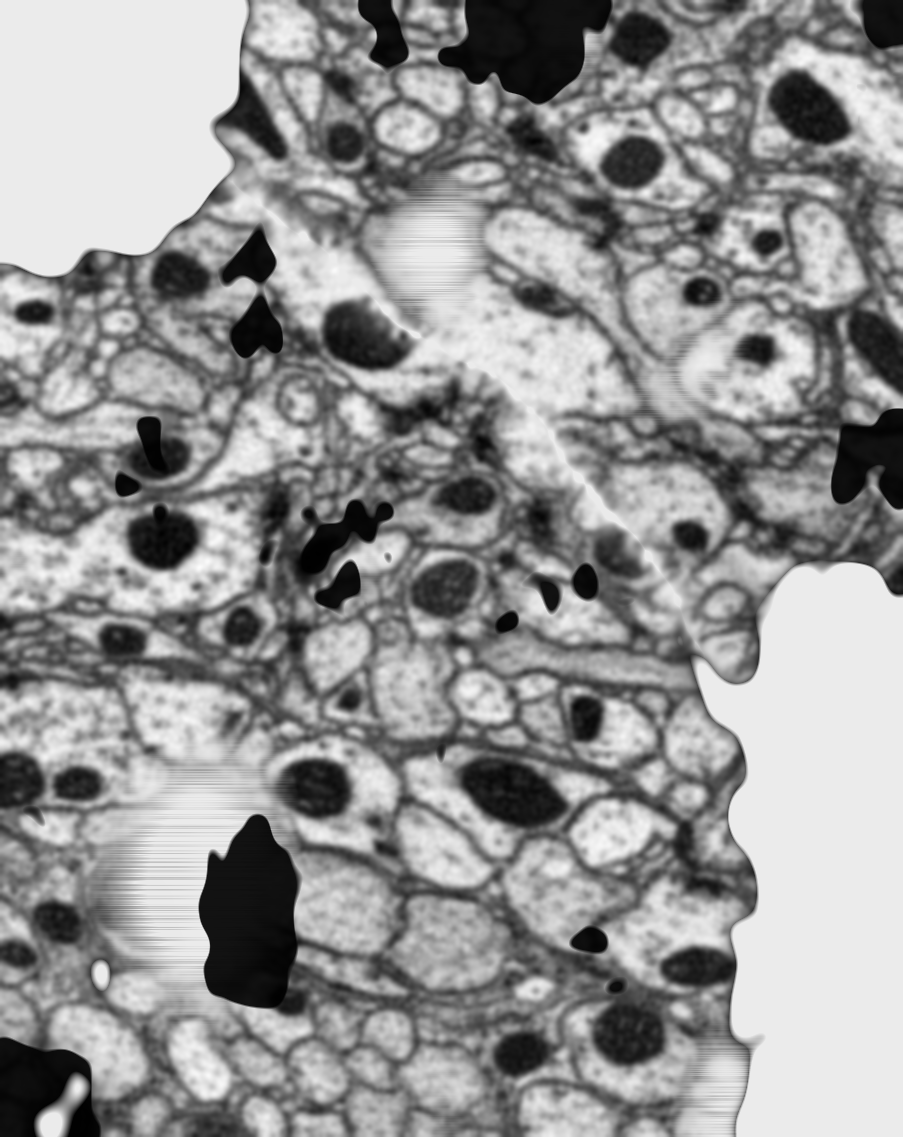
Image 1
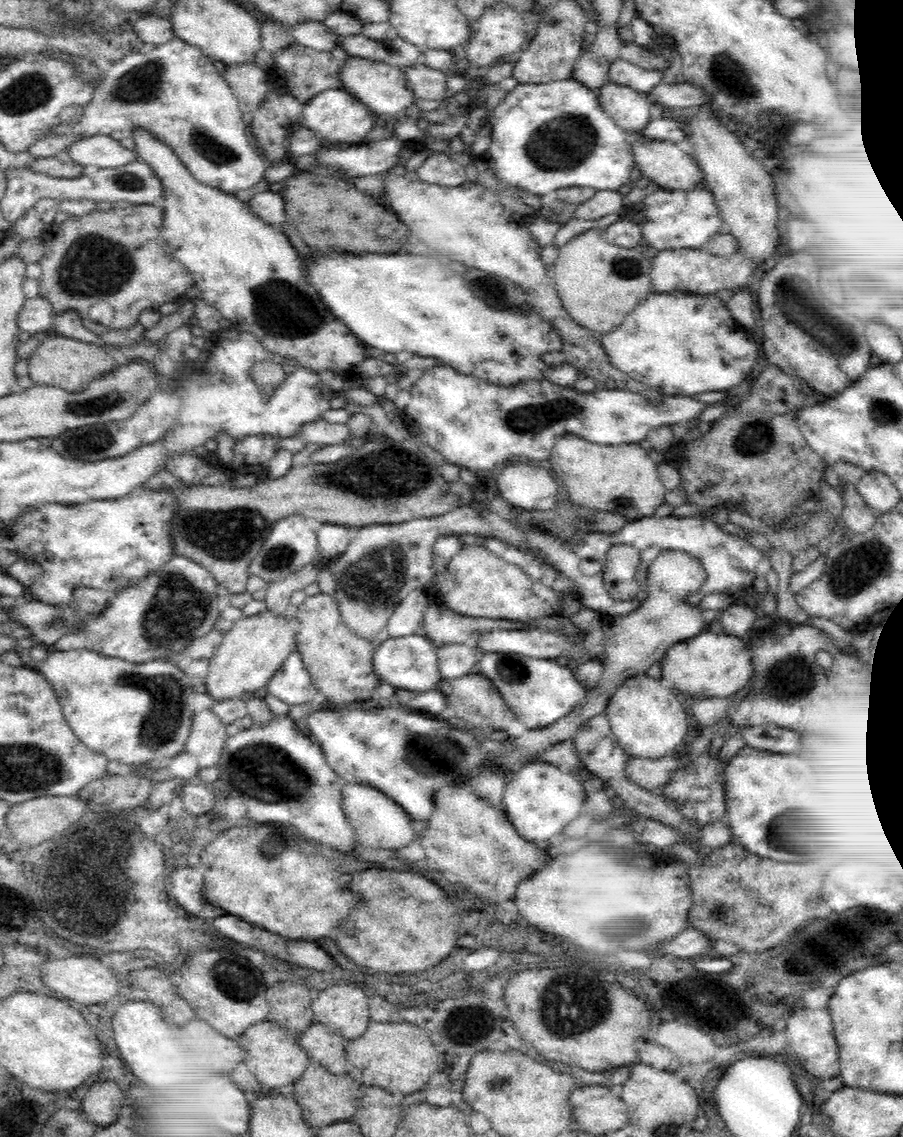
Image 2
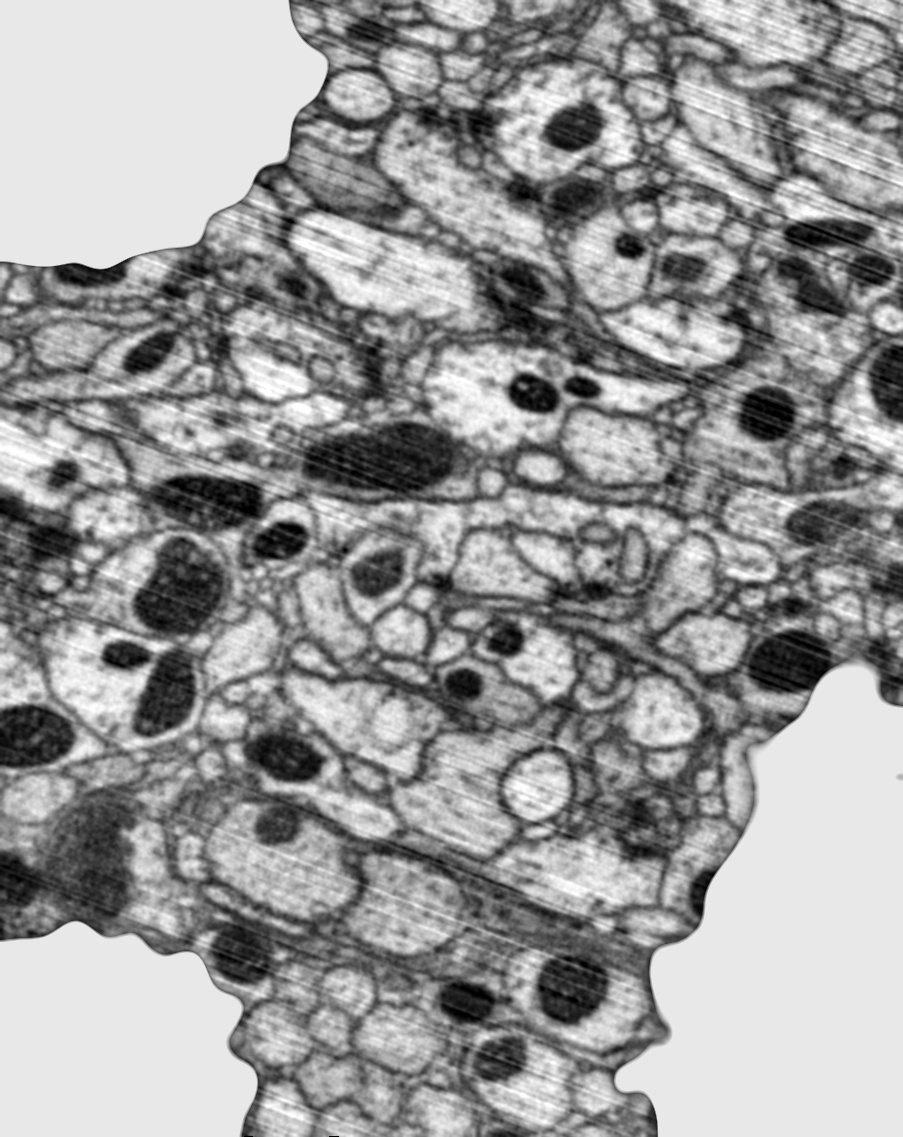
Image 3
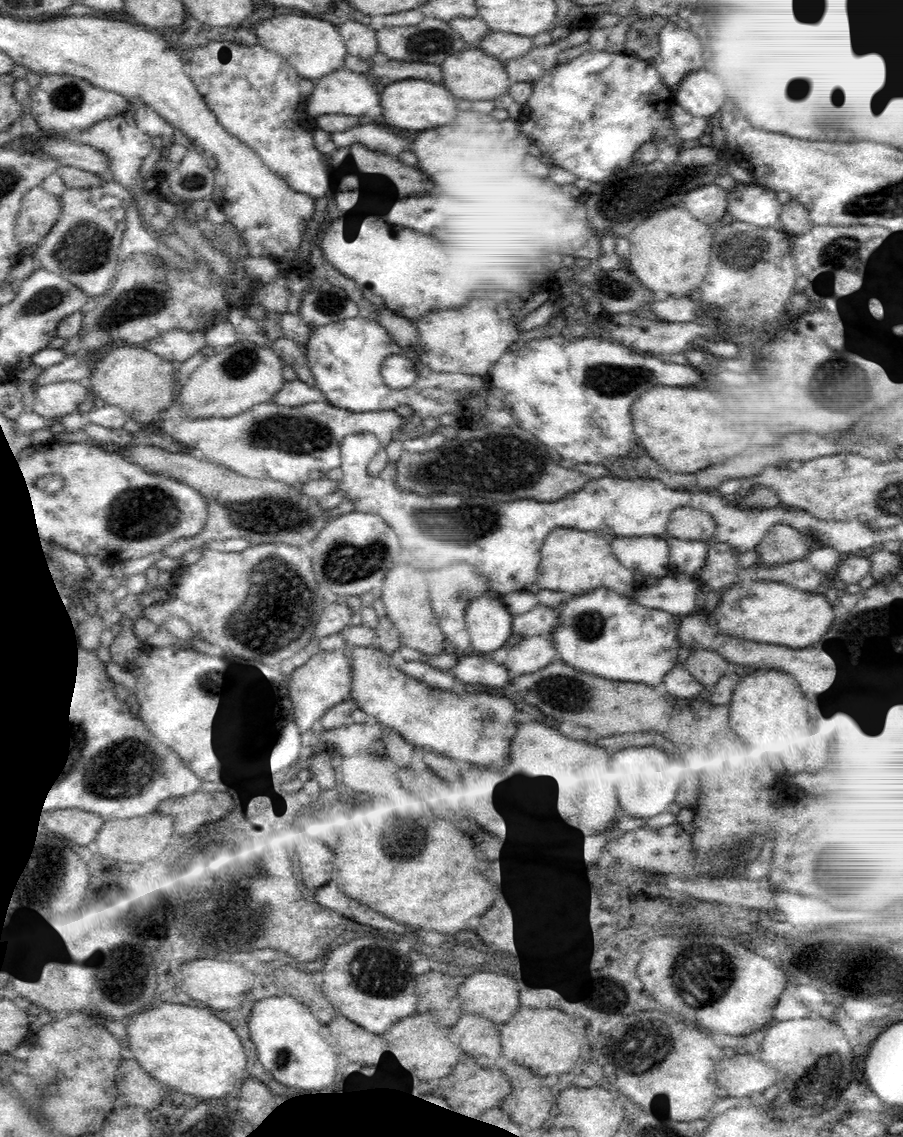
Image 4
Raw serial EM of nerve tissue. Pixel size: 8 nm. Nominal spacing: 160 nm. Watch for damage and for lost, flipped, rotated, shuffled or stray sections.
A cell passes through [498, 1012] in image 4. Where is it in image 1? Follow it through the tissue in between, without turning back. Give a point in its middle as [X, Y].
[392, 1031]

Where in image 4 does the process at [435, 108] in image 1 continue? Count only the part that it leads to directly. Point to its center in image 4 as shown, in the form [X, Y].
[473, 75]

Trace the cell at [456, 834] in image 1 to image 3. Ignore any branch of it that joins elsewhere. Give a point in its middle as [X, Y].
[368, 777]

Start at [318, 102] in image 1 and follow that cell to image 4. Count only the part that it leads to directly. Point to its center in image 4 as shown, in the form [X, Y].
[347, 93]

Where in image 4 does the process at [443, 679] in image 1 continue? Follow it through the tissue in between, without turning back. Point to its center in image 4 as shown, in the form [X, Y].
[405, 593]

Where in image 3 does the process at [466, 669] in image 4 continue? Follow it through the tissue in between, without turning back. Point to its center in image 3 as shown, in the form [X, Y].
[406, 670]

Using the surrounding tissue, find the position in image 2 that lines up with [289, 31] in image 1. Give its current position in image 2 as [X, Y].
[213, 21]

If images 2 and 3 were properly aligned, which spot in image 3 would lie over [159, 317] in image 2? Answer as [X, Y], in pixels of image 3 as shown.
[171, 291]

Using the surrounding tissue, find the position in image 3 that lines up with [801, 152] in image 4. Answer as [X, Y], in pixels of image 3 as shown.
[744, 177]

